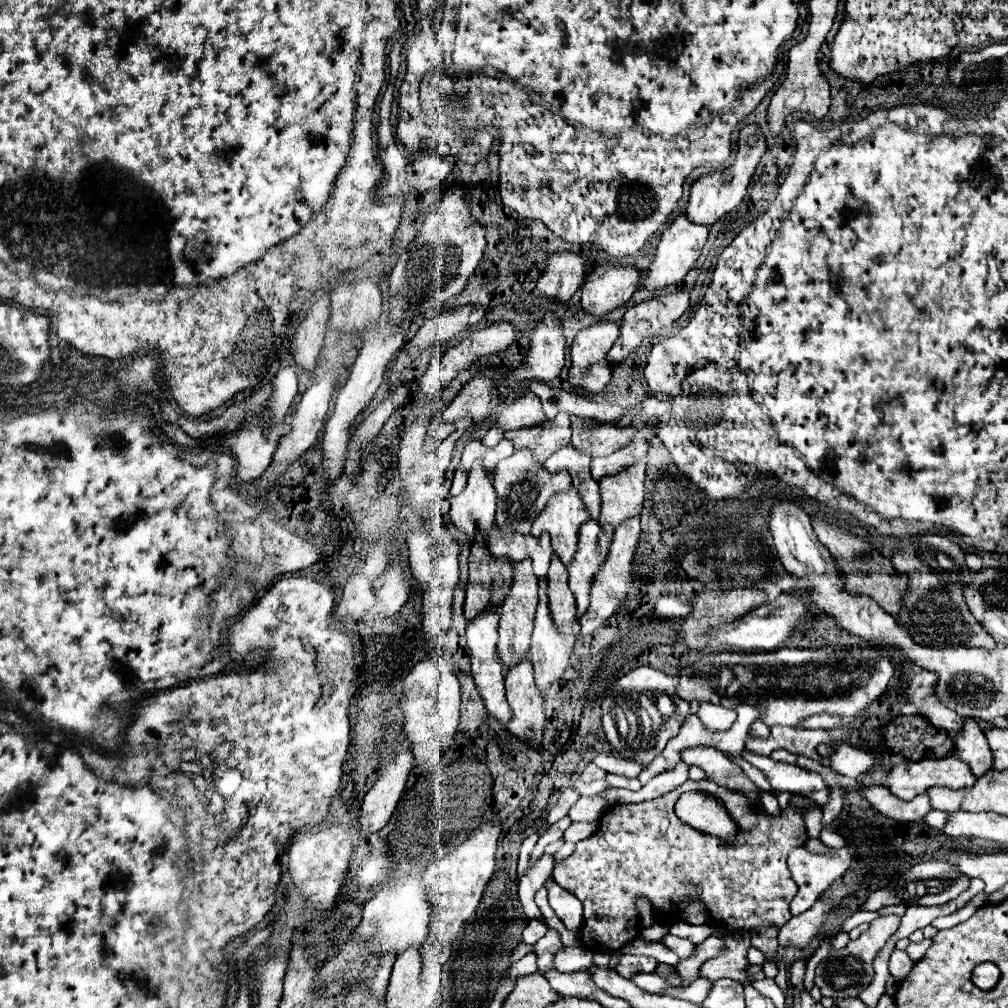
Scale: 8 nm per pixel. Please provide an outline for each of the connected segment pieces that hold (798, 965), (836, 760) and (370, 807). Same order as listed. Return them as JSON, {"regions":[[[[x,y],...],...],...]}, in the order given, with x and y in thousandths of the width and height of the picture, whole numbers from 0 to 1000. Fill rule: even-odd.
{"regions":[[[[790,953],[786,959],[784,959],[784,973],[786,977],[794,979],[796,977],[796,969],[798,969],[798,955],[800,953]]],[[[841,737],[827,739],[827,749],[823,751],[825,763],[839,769],[841,773],[851,773],[855,767],[861,767],[869,759],[869,751],[855,743]]],[[[399,745],[391,755],[379,761],[377,773],[363,787],[357,801],[357,824],[361,828],[377,824],[389,811],[409,763],[409,747]]]]}

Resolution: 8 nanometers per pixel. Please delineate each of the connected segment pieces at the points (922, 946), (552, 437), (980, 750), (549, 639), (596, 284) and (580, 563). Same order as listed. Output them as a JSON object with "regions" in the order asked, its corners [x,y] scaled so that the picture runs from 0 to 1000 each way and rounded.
{"regions":[[[[917,932],[915,936],[903,936],[903,938],[901,938],[901,941],[899,941],[901,949],[903,949],[905,953],[911,953],[911,951],[915,951],[915,949],[917,949],[917,945],[921,943],[923,936],[925,936],[923,932]]],[[[556,410],[550,418],[542,416],[542,420],[532,426],[504,428],[502,436],[508,438],[510,445],[524,445],[534,459],[540,459],[544,451],[565,439],[565,414]]],[[[958,715],[956,725],[946,733],[946,743],[948,749],[958,755],[970,771],[984,763],[984,745],[980,745],[980,735],[968,715]]],[[[536,574],[536,598],[534,598],[532,614],[530,614],[526,656],[530,662],[532,682],[538,688],[560,670],[569,638],[571,638],[571,632],[563,634],[556,630],[556,626],[548,618],[548,612],[544,608],[542,574]]],[[[593,263],[577,283],[577,309],[583,313],[601,313],[617,305],[631,289],[635,273],[629,263]]],[[[587,515],[575,523],[573,547],[563,564],[563,580],[571,594],[571,612],[579,610],[579,604],[583,604],[587,576],[603,553],[603,541],[607,537],[605,527],[603,521],[593,521],[593,517]]]]}

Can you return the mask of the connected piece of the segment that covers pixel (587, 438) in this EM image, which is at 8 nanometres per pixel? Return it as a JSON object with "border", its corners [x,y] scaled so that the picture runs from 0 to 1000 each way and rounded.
{"border":[[[567,414],[567,443],[571,447],[583,447],[587,453],[599,453],[627,438],[629,426],[613,426],[611,422],[593,422],[587,416]]]}

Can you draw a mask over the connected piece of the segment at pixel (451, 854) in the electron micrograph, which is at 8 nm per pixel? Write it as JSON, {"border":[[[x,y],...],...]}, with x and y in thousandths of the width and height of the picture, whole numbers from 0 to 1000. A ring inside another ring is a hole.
{"border":[[[478,816],[460,836],[446,842],[440,850],[429,852],[427,860],[421,866],[421,880],[425,884],[427,894],[427,918],[425,930],[421,924],[421,936],[417,939],[419,947],[419,969],[425,969],[425,975],[435,975],[437,959],[446,949],[448,934],[452,932],[458,916],[472,904],[478,884],[486,870],[490,868],[490,846],[496,828],[496,818],[492,816]]]}

